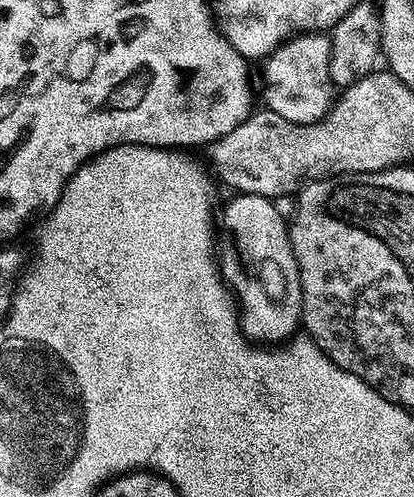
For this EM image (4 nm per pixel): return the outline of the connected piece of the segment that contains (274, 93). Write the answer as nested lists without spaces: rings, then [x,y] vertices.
[[[324,33],[299,34],[271,53],[265,62],[264,99],[267,108],[294,123],[318,122],[330,112],[336,87],[329,73],[331,38]]]

